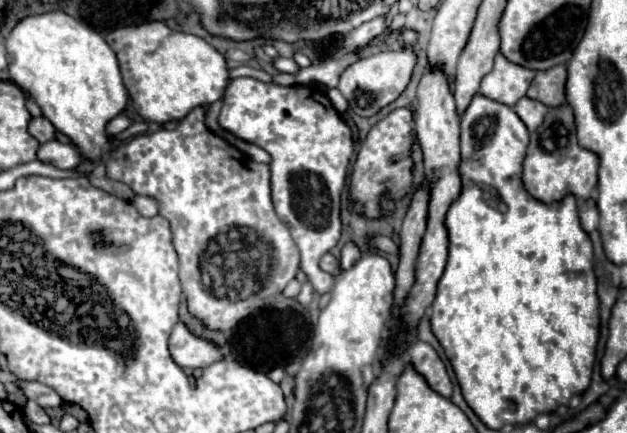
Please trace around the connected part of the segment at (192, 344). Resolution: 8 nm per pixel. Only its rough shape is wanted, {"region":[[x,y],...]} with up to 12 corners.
{"region":[[174,326],[168,346],[182,368],[226,358],[222,346]]}

